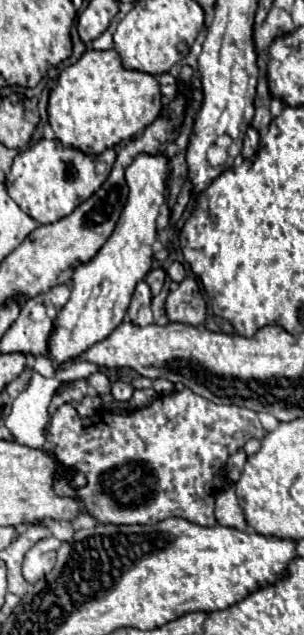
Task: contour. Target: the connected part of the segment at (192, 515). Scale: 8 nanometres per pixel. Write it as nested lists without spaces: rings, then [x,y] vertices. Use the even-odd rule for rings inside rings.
[[[183,388],[181,392],[175,390],[163,394],[163,398],[155,398],[149,406],[133,410],[133,414],[99,410],[89,418],[81,418],[71,404],[63,404],[51,416],[43,450],[51,454],[59,466],[59,474],[53,482],[55,494],[79,500],[87,508],[87,514],[99,524],[155,524],[163,518],[179,516],[201,526],[215,526],[215,496],[225,486],[225,476],[219,476],[219,470],[225,468],[227,458],[239,452],[249,438],[261,440],[265,434],[267,430],[261,426],[257,412],[239,406],[219,406]],[[73,472],[83,472],[87,484],[73,488]]]

